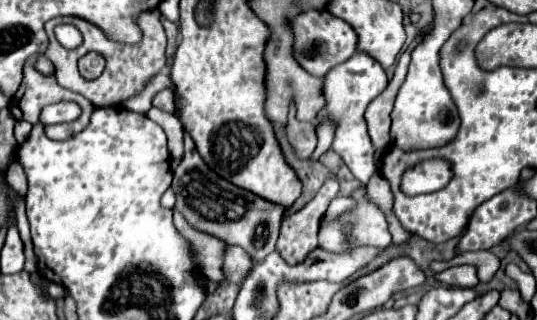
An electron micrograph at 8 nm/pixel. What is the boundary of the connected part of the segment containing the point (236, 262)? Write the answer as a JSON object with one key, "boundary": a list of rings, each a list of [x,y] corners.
{"boundary":[[[230,245],[226,249],[226,257],[224,257],[224,273],[228,277],[228,283],[242,283],[244,277],[248,275],[252,263],[250,257],[246,255],[246,251],[242,247]]]}

